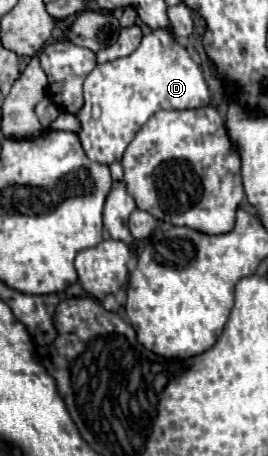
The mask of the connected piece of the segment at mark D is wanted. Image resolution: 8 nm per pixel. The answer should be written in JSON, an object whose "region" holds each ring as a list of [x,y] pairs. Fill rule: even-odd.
{"region":[[[154,29],[148,31],[142,37],[140,47],[122,59],[108,61],[102,65],[96,65],[96,69],[88,75],[84,81],[84,107],[78,113],[78,119],[82,123],[82,131],[78,133],[84,151],[92,161],[100,161],[104,165],[110,165],[112,161],[120,161],[128,143],[136,137],[138,129],[156,113],[162,109],[192,109],[192,107],[206,107],[210,105],[210,93],[206,87],[206,81],[202,77],[200,65],[194,61],[192,49],[182,45],[170,31],[166,29]]]}

